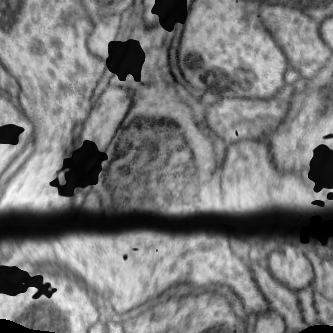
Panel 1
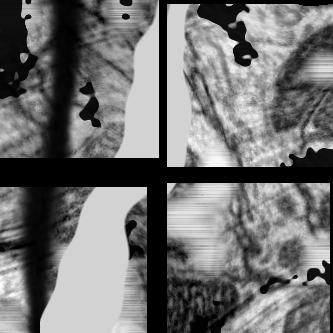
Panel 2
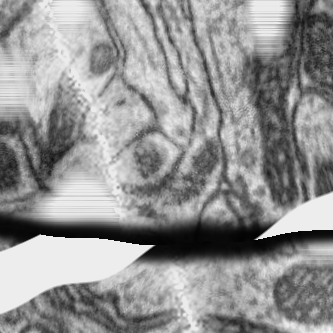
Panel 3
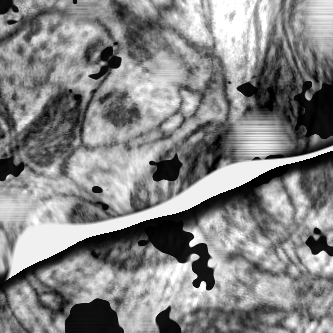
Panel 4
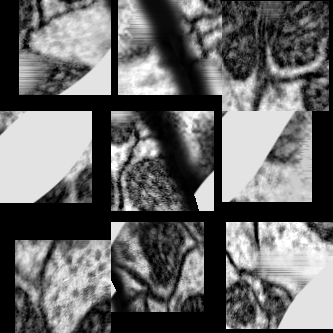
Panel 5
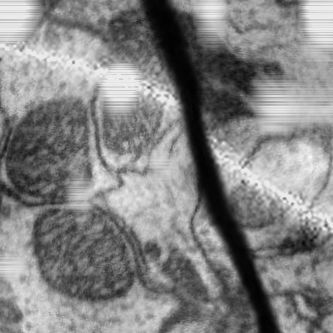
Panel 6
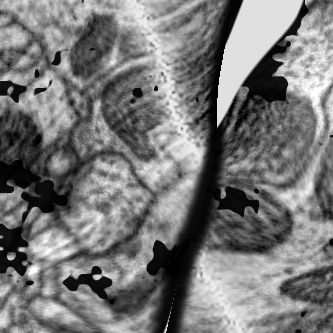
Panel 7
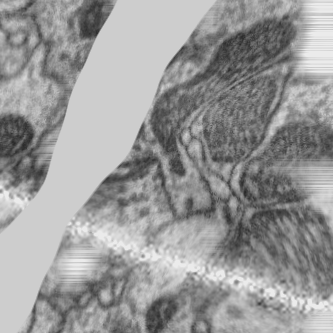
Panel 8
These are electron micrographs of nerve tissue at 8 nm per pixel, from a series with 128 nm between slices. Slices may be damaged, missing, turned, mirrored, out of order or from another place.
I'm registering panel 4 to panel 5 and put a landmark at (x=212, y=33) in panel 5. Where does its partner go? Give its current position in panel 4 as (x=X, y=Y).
(x=313, y=212)

